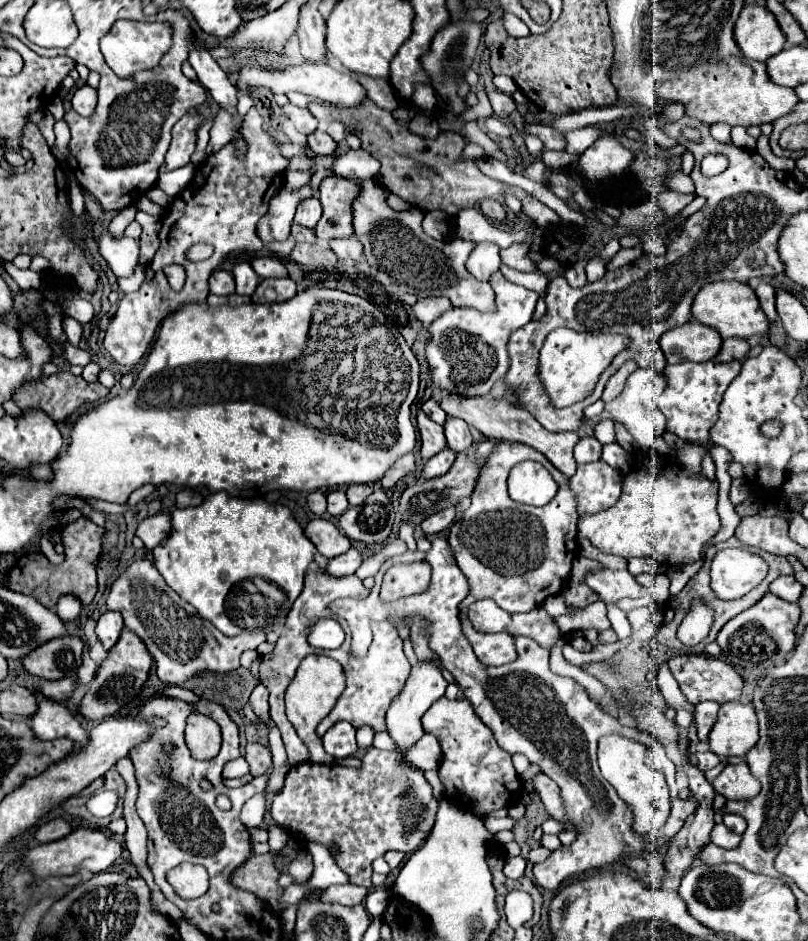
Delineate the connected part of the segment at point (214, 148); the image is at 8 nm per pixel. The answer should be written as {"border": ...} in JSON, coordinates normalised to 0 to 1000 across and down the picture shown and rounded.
{"border":[[[271,116],[265,132],[260,137],[260,149],[255,157],[257,165],[270,162],[288,148],[295,137],[293,131],[293,128],[288,123],[272,123]]]}

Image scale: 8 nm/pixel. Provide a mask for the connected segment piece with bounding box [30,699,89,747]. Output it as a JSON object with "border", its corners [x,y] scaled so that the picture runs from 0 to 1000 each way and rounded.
{"border":[[[51,745],[47,748],[45,760],[37,768],[45,785],[50,787],[64,787],[74,783],[84,783],[104,794],[110,789],[110,781],[93,763],[90,758],[75,746]]]}

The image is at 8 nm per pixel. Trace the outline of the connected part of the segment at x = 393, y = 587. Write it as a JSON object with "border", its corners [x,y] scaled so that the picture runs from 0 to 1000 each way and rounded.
{"border":[[[525,596],[507,600],[488,600],[475,611],[470,637],[490,639],[495,634],[520,630],[530,624],[530,617],[532,617],[532,603]]]}

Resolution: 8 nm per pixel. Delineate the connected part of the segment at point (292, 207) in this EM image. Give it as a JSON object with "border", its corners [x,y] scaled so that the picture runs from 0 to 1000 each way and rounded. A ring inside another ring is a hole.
{"border":[[[386,194],[374,197],[371,201],[356,201],[349,199],[342,207],[337,207],[332,226],[319,235],[319,252],[332,258],[332,256],[354,256],[359,250],[359,239],[361,231],[366,224],[366,218],[379,211],[389,209],[391,203]]]}

